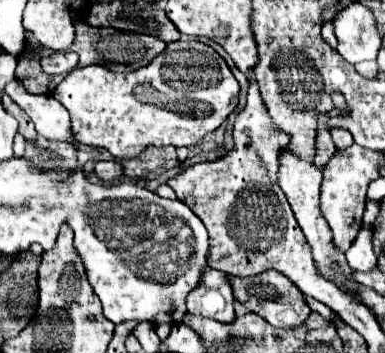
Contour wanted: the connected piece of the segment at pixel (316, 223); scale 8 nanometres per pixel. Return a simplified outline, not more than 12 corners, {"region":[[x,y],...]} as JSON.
{"region":[[287,147],[279,153],[283,189],[317,269],[351,269],[331,243],[319,211],[321,169]]}

